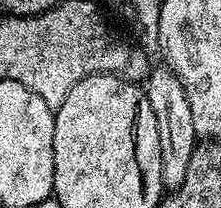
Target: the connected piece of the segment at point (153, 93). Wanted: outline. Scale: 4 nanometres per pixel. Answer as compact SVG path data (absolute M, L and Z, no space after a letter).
M154 66L144 81L144 91L148 98L148 106L152 106L152 114L156 114L156 134L160 134L160 166L162 182L167 189L175 190L184 182L188 171L188 162L192 159L195 145L200 137L196 134L196 126L192 126L192 109L188 106L188 94L184 94L184 86L180 86L180 78L171 68Z

